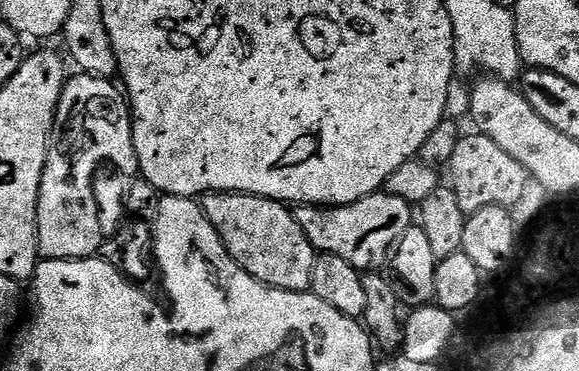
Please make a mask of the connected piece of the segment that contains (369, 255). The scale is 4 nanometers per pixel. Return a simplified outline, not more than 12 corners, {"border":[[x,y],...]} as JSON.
{"border":[[387,193],[294,214],[317,252],[362,273],[393,254],[413,204]]}

